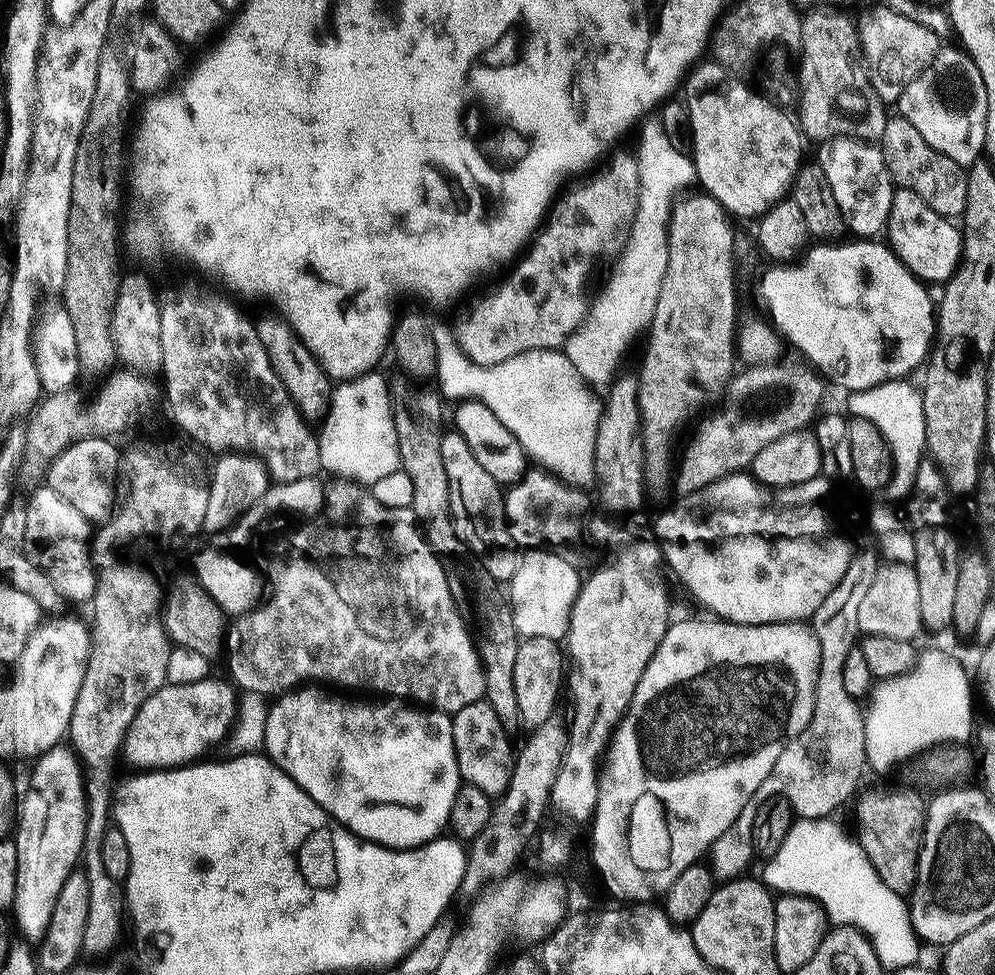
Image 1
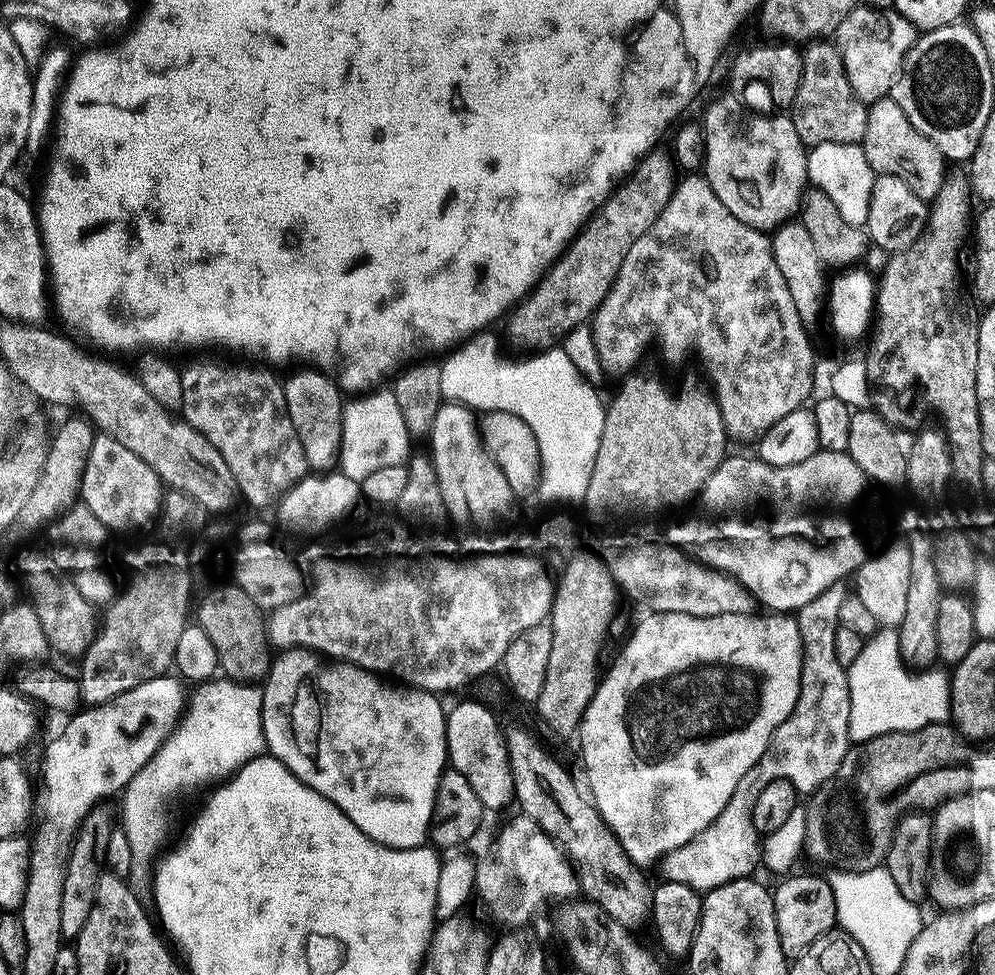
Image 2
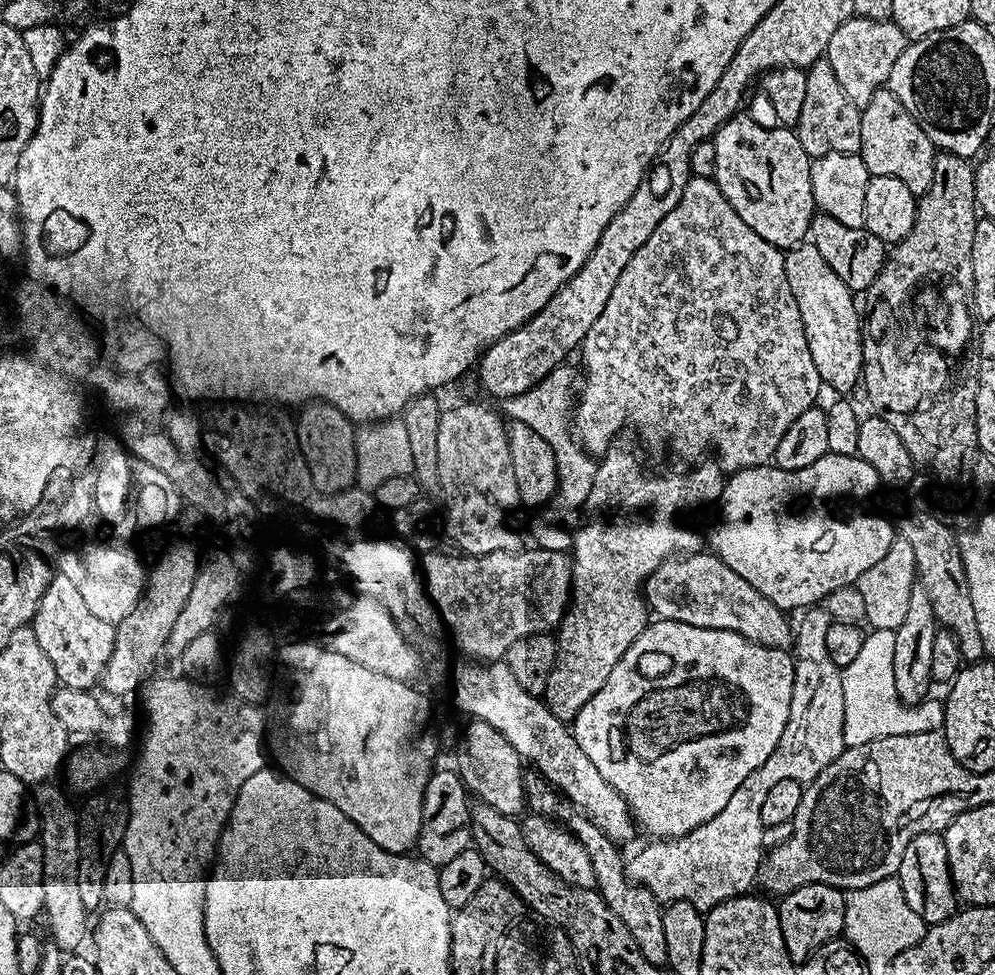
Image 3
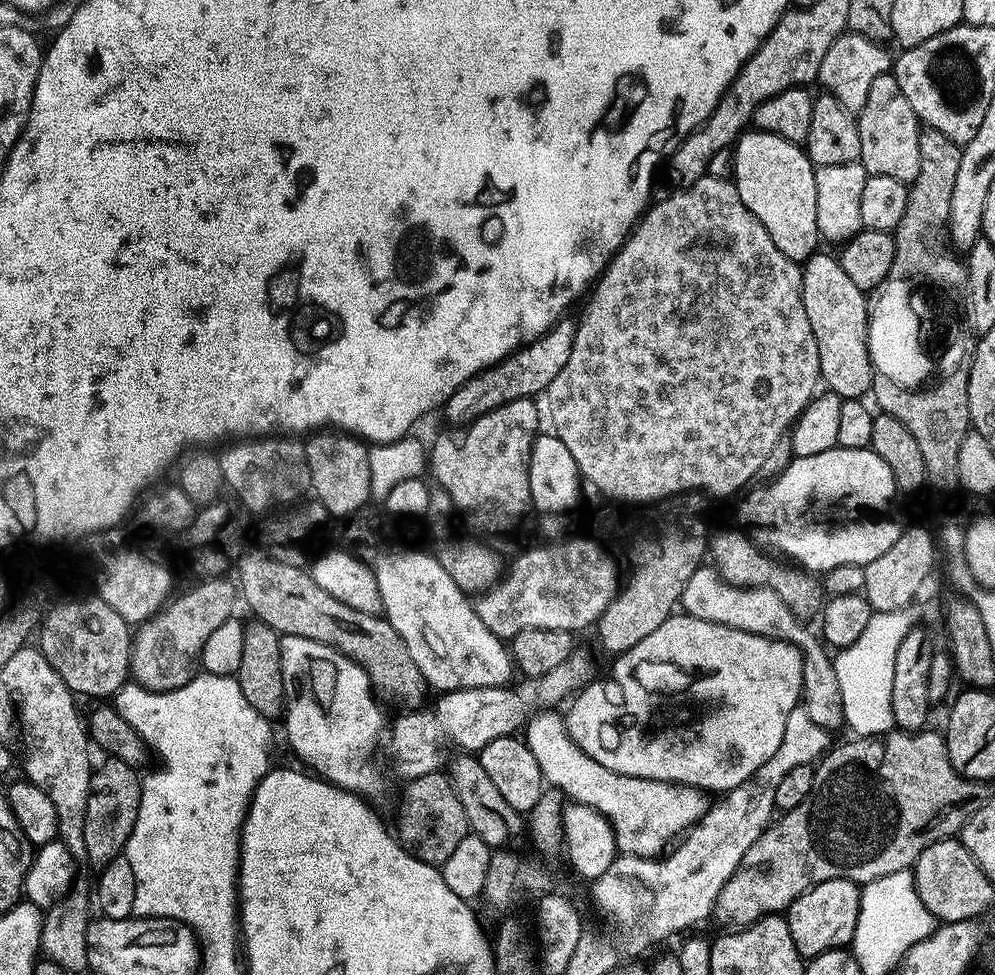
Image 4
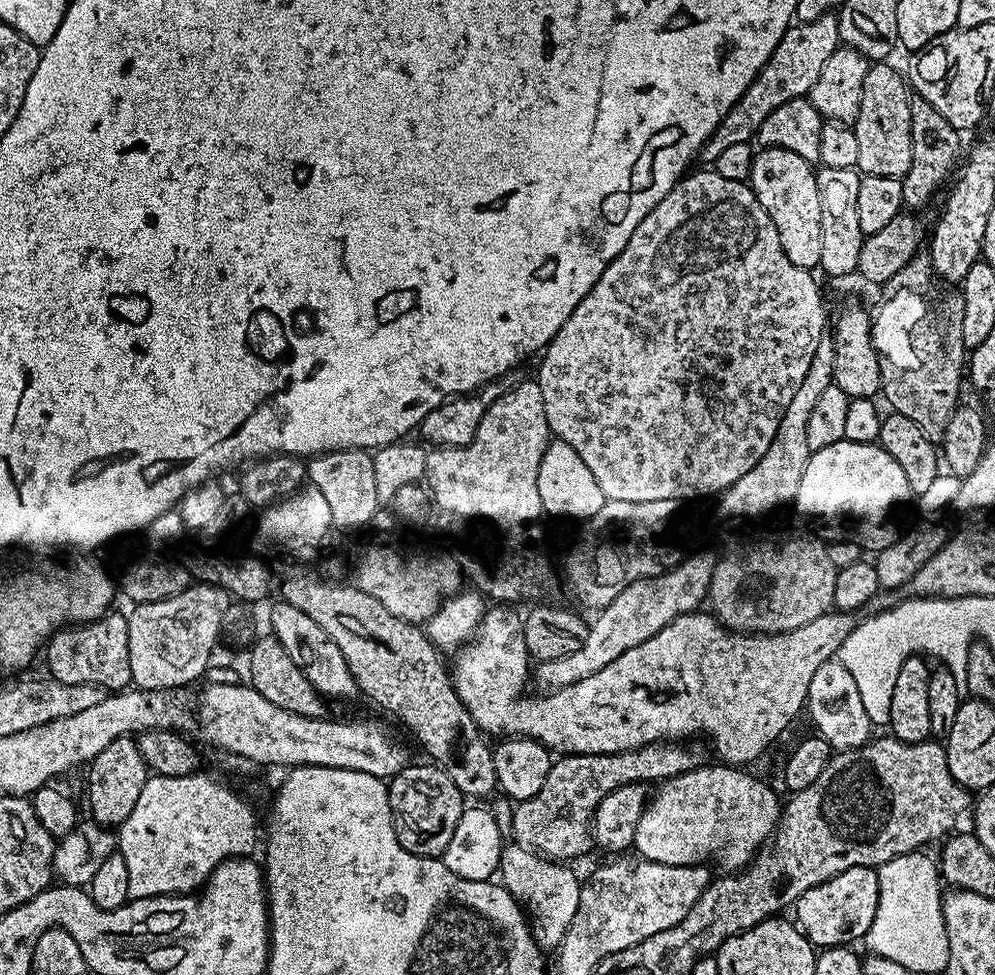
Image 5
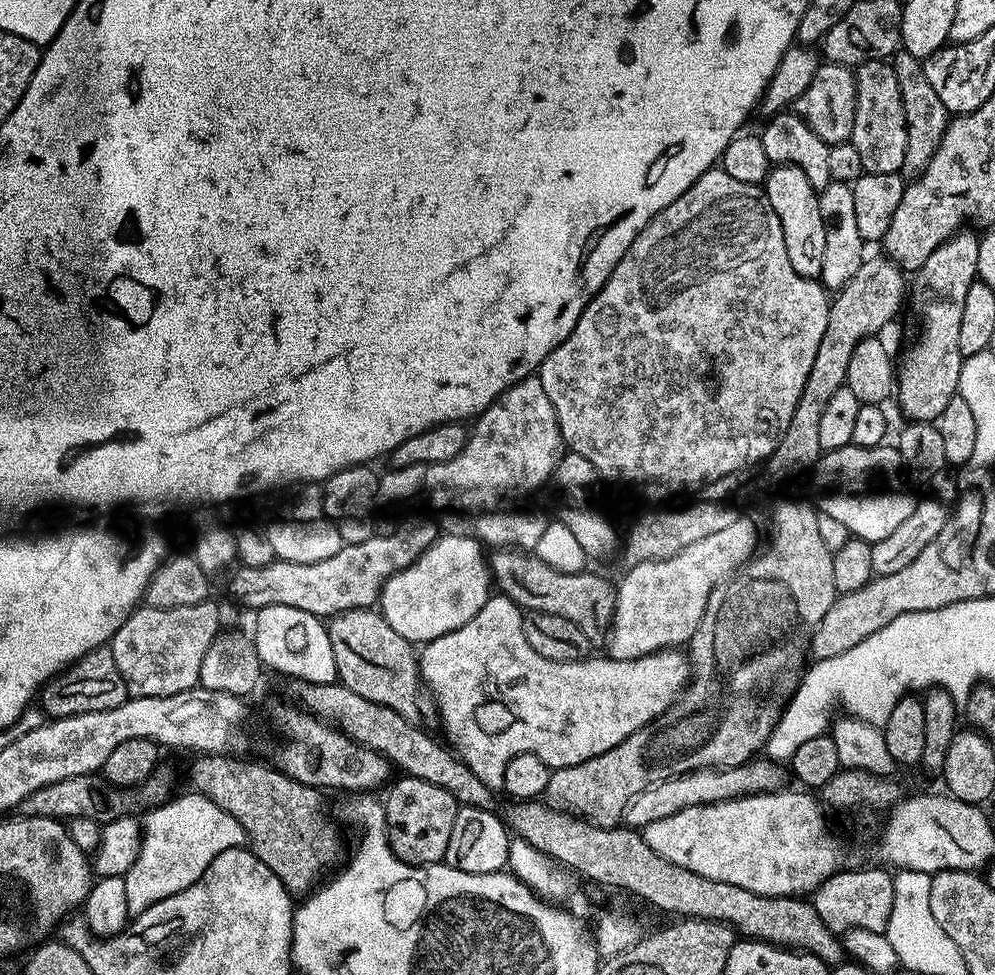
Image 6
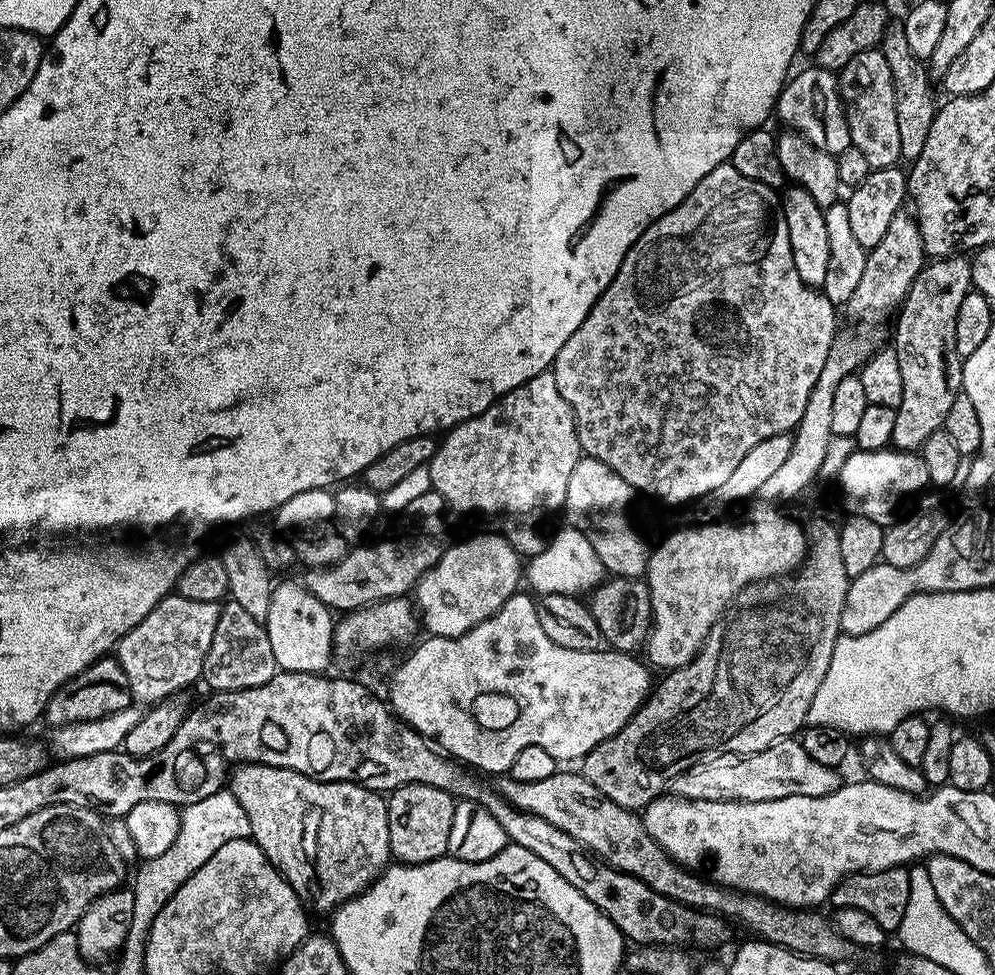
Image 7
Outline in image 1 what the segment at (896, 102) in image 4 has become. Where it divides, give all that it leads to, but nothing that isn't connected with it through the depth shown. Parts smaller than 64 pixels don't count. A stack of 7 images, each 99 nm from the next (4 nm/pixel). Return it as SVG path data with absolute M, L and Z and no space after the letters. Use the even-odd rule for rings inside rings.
M899 114L889 115L878 141L880 157L892 175L893 185L910 190L926 202L926 206L933 208L939 216L956 218L963 213L966 206L967 175L946 154L934 150L918 130L914 130L912 123Z

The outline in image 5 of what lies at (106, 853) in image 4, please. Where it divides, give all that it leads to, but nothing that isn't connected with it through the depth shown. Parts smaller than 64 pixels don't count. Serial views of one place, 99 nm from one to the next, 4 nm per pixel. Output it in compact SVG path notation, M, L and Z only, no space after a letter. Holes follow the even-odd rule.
M120 736L102 754L98 754L87 765L88 772L88 808L92 811L91 819L105 829L112 830L130 818L142 786L149 783L150 771L139 754L137 741L132 736Z

